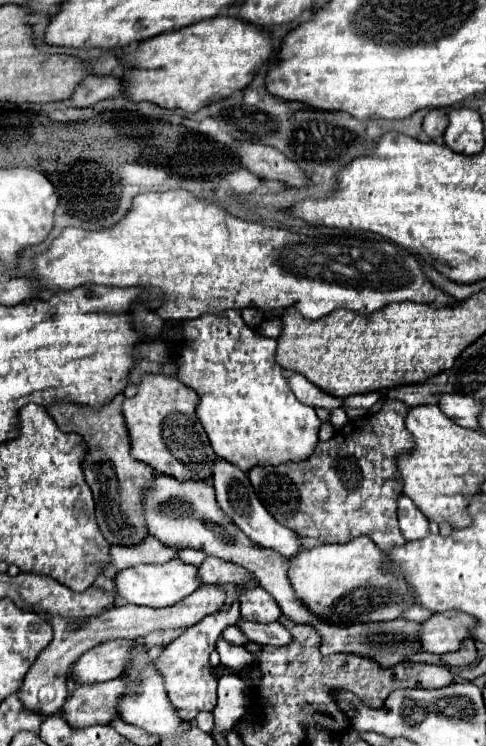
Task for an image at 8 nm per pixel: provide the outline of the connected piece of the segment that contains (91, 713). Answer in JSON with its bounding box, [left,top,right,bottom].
[64,678,124,728]

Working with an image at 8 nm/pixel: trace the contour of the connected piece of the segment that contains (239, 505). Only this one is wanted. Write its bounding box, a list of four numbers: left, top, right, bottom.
[212,460,300,558]

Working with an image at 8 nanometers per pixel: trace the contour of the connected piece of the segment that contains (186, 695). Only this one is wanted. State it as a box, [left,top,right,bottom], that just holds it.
[156,602,240,720]

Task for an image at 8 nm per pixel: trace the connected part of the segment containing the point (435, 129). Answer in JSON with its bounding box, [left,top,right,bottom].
[424,110,448,138]

